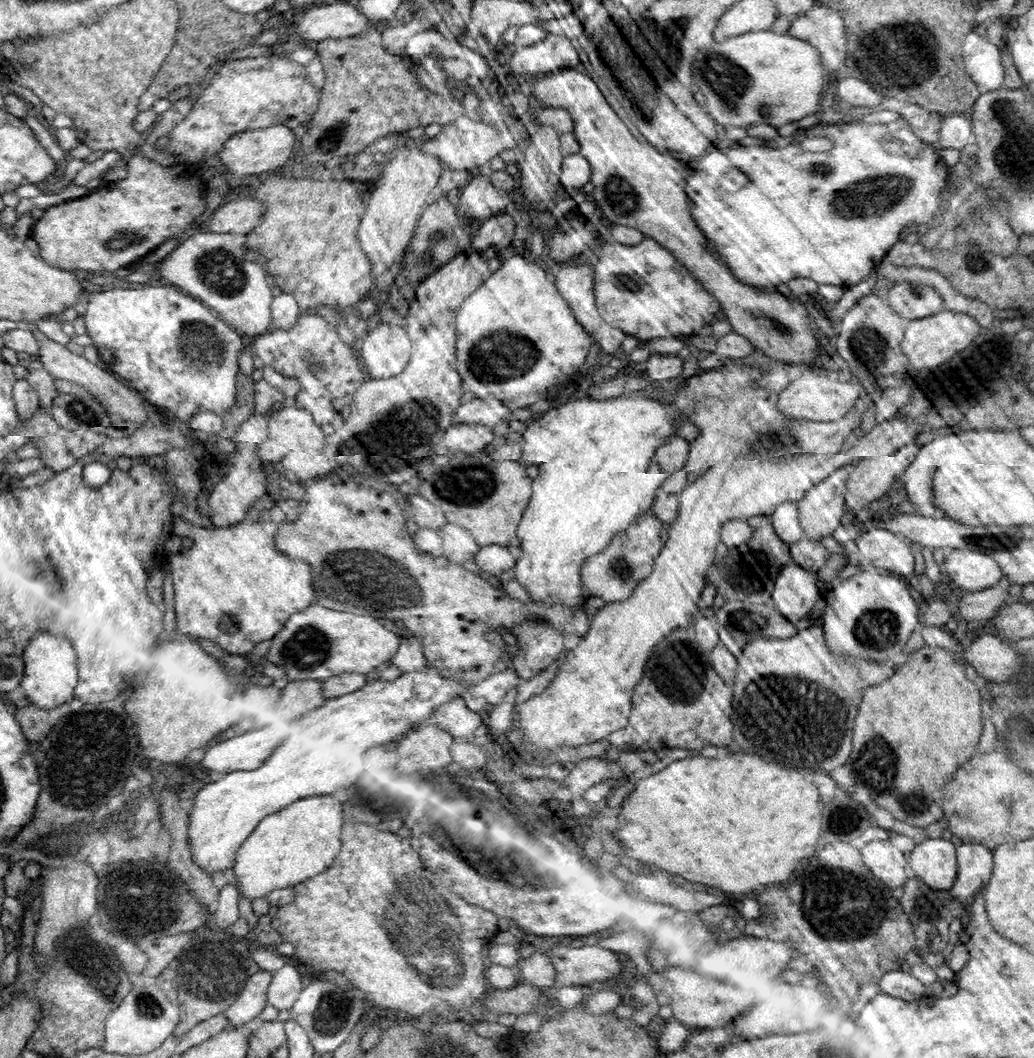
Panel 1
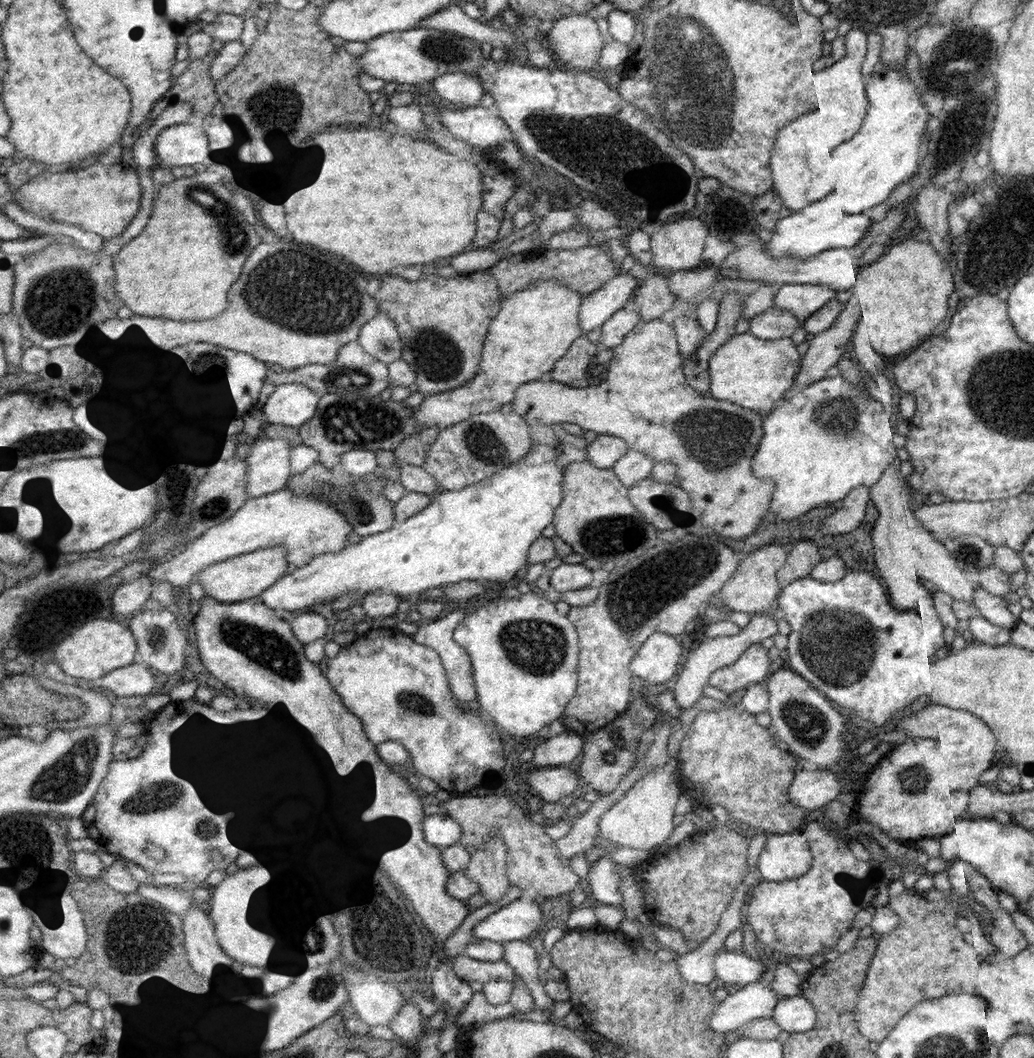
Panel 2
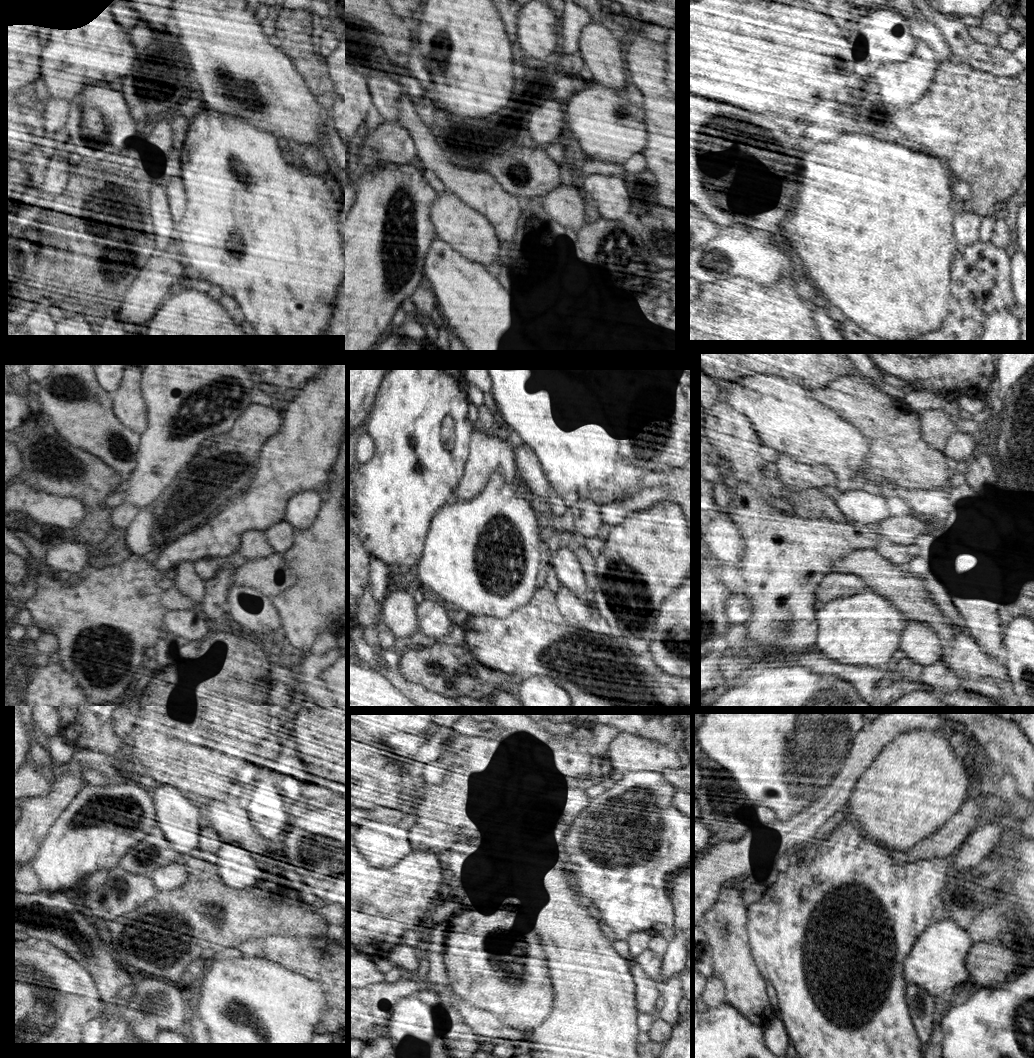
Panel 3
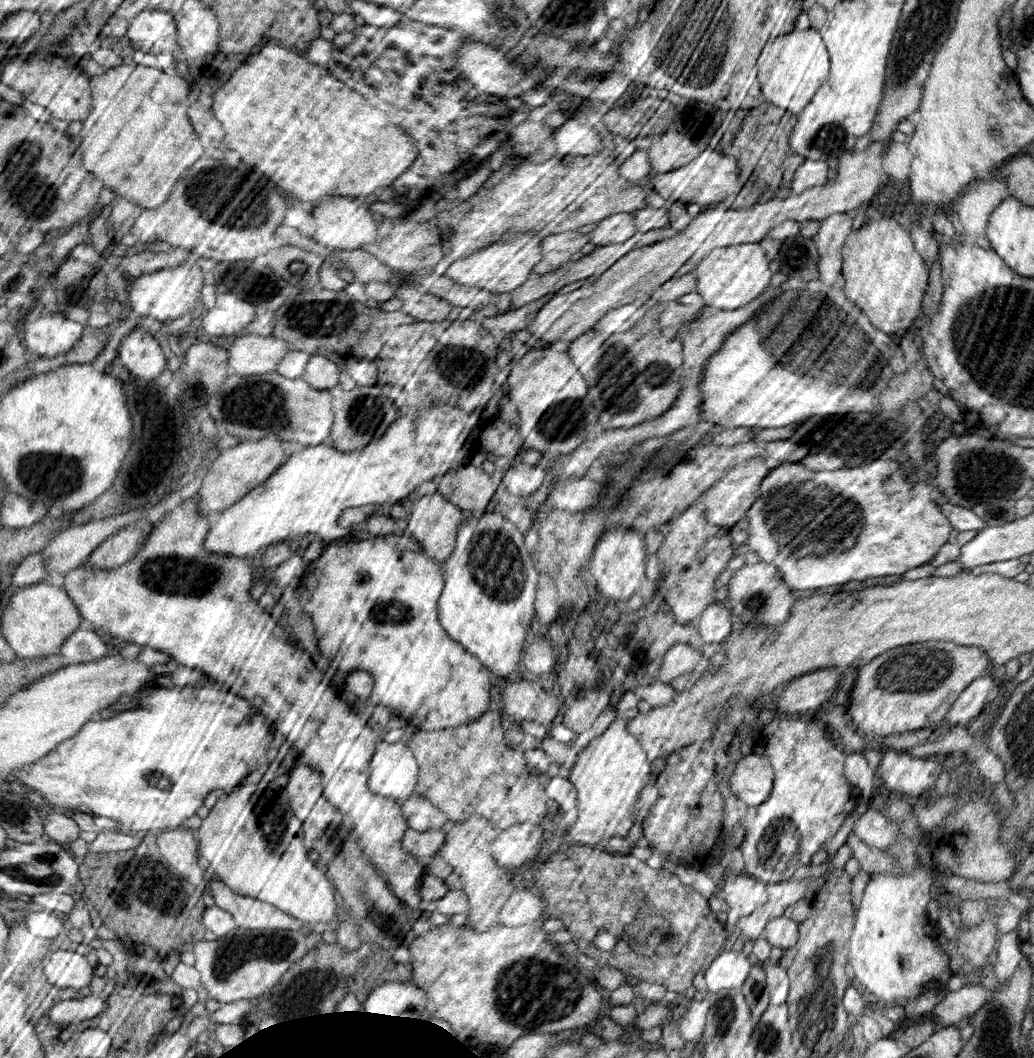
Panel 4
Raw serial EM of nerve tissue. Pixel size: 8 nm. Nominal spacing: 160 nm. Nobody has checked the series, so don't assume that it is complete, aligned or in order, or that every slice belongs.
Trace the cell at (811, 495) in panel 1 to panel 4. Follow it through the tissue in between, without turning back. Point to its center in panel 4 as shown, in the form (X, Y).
(254, 355)

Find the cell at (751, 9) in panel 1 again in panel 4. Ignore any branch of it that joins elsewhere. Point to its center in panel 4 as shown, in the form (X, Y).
(247, 912)

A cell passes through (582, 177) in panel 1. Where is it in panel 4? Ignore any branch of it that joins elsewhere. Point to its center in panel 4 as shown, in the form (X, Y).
(395, 773)

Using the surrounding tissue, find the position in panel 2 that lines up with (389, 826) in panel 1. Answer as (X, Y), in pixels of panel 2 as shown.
(724, 178)

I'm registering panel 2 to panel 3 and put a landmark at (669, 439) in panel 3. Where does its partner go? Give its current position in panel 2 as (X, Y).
(514, 443)

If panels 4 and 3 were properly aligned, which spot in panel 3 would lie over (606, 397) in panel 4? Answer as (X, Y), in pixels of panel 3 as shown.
(665, 622)

